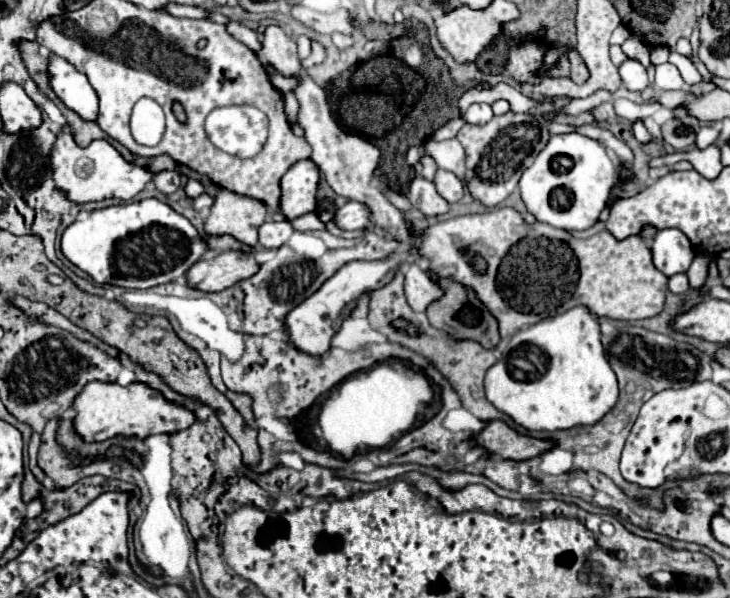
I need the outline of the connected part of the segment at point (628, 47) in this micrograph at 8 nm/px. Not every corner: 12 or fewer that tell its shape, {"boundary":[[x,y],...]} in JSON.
{"boundary":[[627,39],[621,45],[627,57],[637,57],[645,68],[651,65],[645,43]]}

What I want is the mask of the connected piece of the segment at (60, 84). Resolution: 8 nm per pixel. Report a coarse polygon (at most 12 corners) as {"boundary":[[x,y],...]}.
{"boundary":[[51,55],[53,91],[85,121],[97,119],[97,95],[83,73]]}

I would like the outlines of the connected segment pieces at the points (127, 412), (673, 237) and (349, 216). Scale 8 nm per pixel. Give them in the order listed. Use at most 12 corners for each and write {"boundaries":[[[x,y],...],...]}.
{"boundaries":[[[91,381],[75,401],[85,441],[189,429],[197,417],[147,383]],[[679,229],[657,231],[653,265],[667,277],[687,273],[693,245]],[[349,201],[335,211],[341,229],[373,227],[371,209]]]}

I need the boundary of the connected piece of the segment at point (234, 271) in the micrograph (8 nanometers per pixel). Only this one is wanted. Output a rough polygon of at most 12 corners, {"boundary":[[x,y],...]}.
{"boundary":[[223,251],[187,273],[201,291],[223,291],[259,271],[245,251]]}

